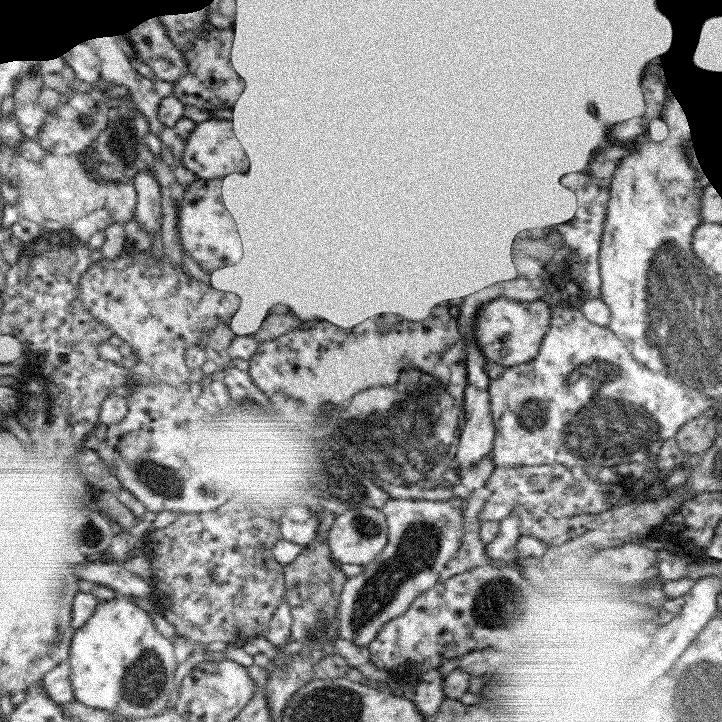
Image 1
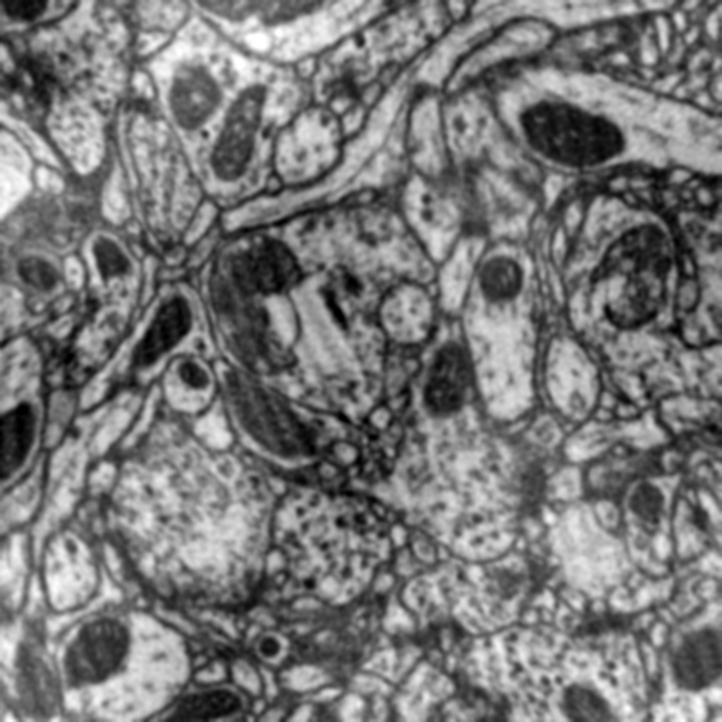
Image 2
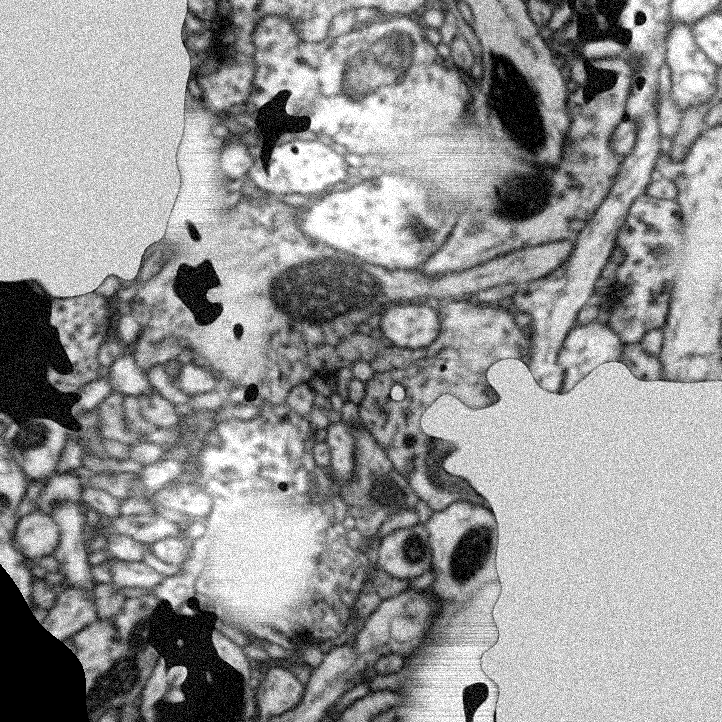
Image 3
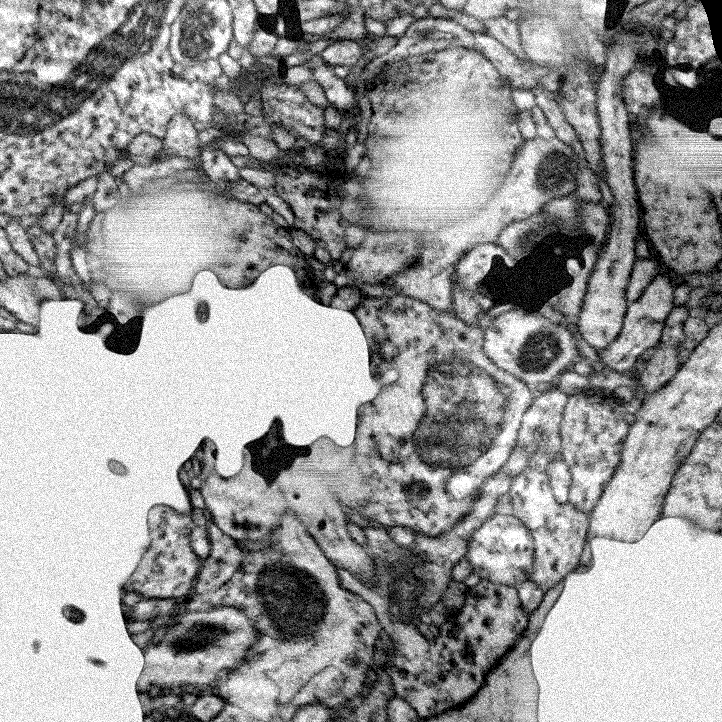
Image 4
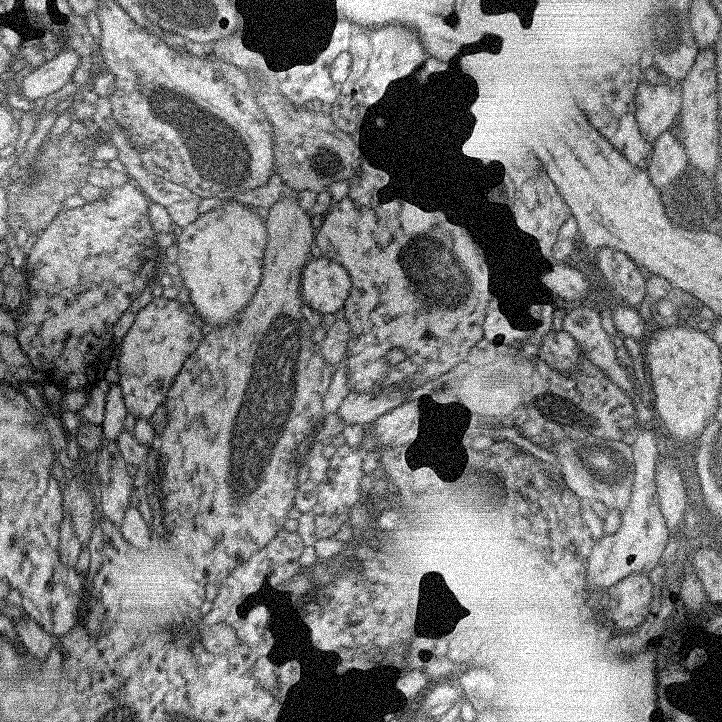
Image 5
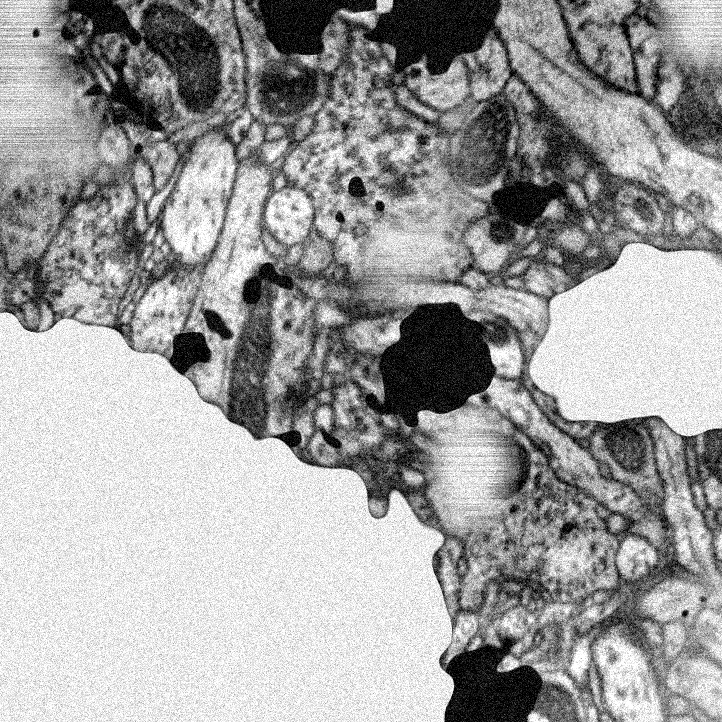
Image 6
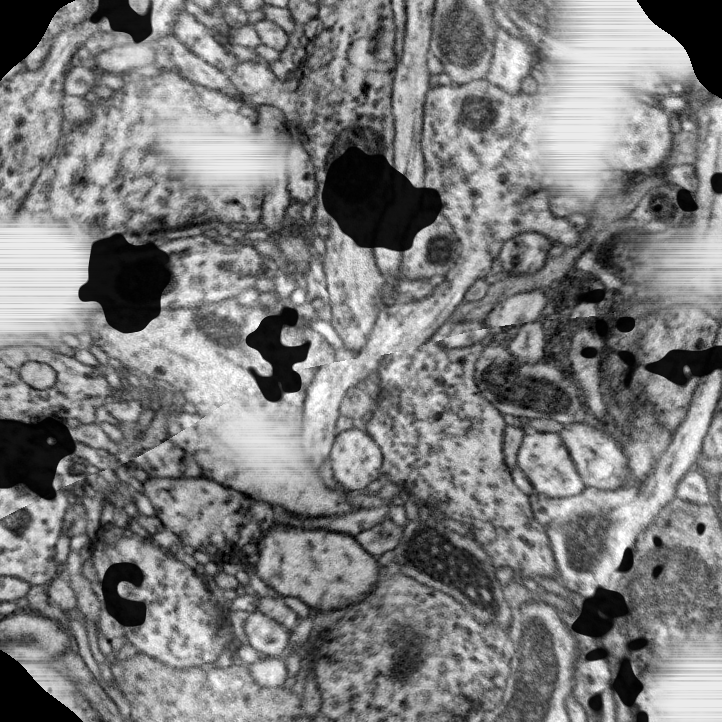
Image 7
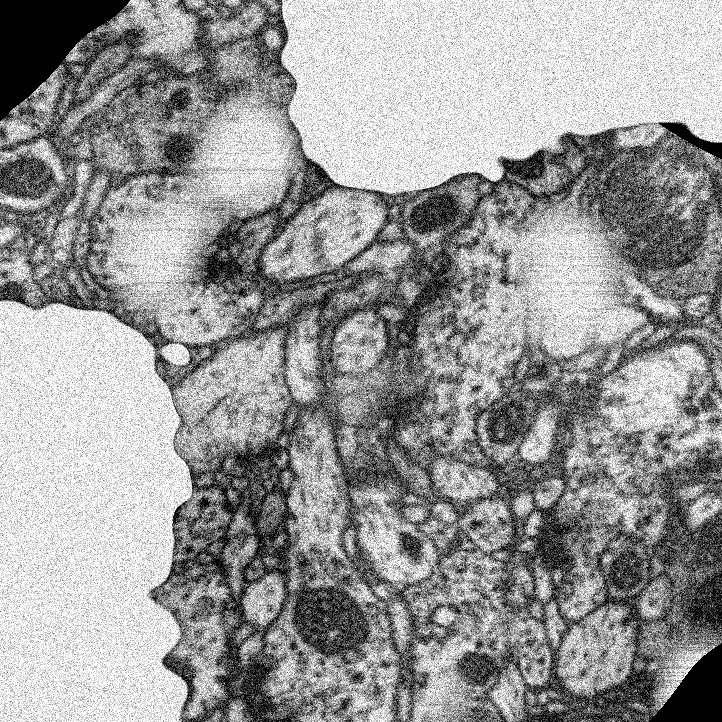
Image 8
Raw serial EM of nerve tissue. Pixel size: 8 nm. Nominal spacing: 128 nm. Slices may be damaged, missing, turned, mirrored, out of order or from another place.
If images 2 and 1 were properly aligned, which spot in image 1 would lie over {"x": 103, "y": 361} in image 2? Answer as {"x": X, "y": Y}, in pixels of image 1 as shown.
{"x": 390, "y": 626}

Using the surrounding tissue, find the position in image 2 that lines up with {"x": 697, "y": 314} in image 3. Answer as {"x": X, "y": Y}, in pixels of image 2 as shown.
{"x": 310, "y": 25}

